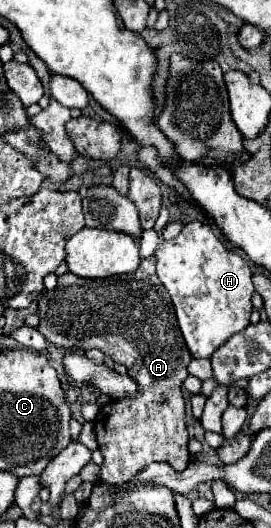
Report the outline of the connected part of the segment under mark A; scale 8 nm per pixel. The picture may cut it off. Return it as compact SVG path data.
M154 256L144 258L140 268L132 274L112 276L104 280L86 280L66 272L64 276L58 278L56 290L44 292L40 296L38 318L40 324L36 330L54 346L70 352L86 352L90 348L98 348L114 362L124 364L130 376L138 382L140 388L138 398L111 401L99 410L94 420L98 444L104 456L102 480L108 484L122 484L124 480L130 480L138 470L156 460L168 462L174 470L184 470L190 462L190 452L188 452L188 432L184 420L184 398L180 388L184 378L188 376L188 364L192 360L192 354L188 352L184 338L180 336L172 300L156 276L156 258Z

